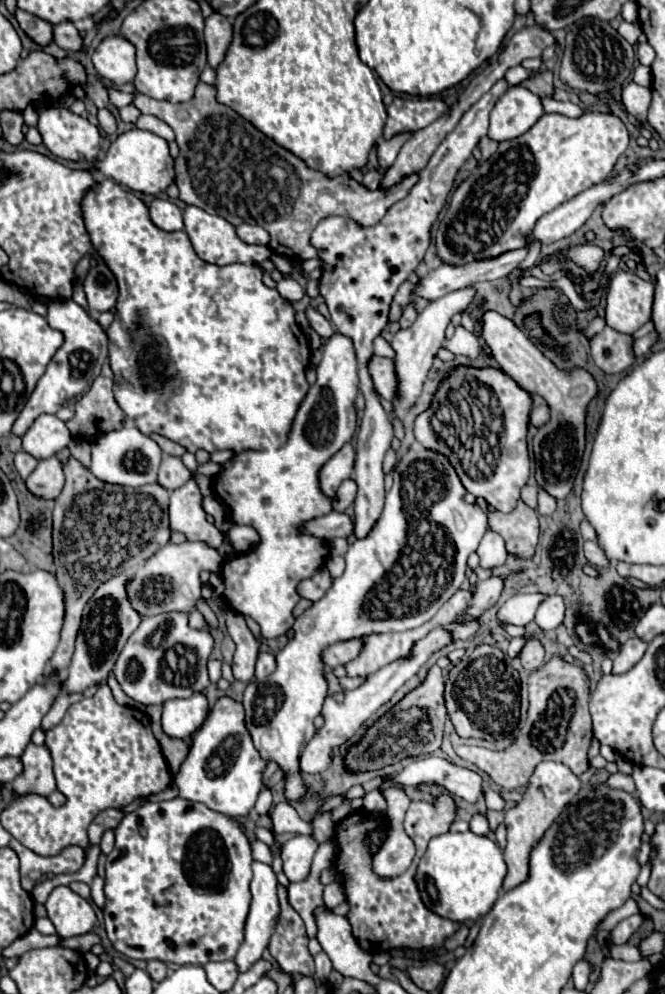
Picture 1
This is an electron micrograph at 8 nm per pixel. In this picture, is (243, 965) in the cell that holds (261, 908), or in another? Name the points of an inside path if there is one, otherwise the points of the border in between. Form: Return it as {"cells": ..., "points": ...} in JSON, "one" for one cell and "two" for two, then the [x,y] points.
{"cells":"one","points":[[252,930],[256,949]]}

